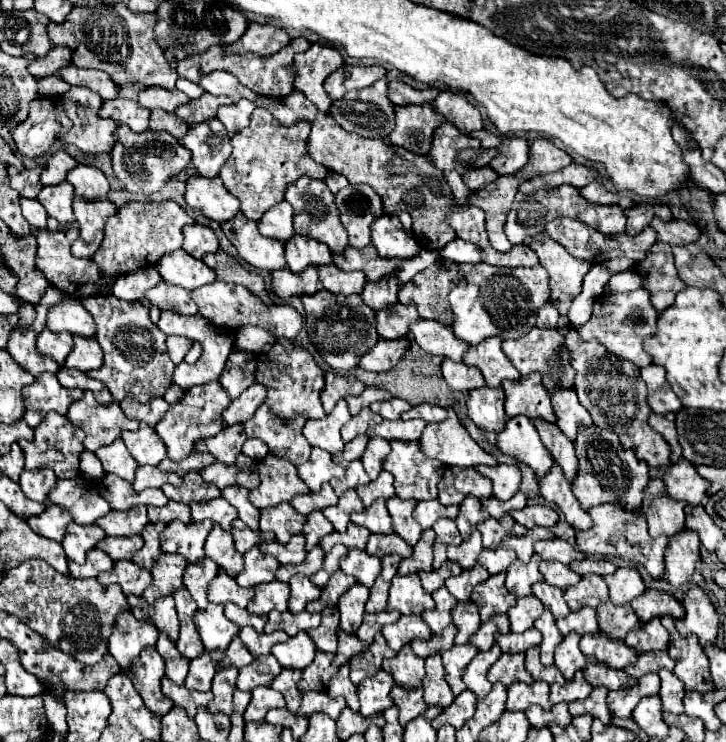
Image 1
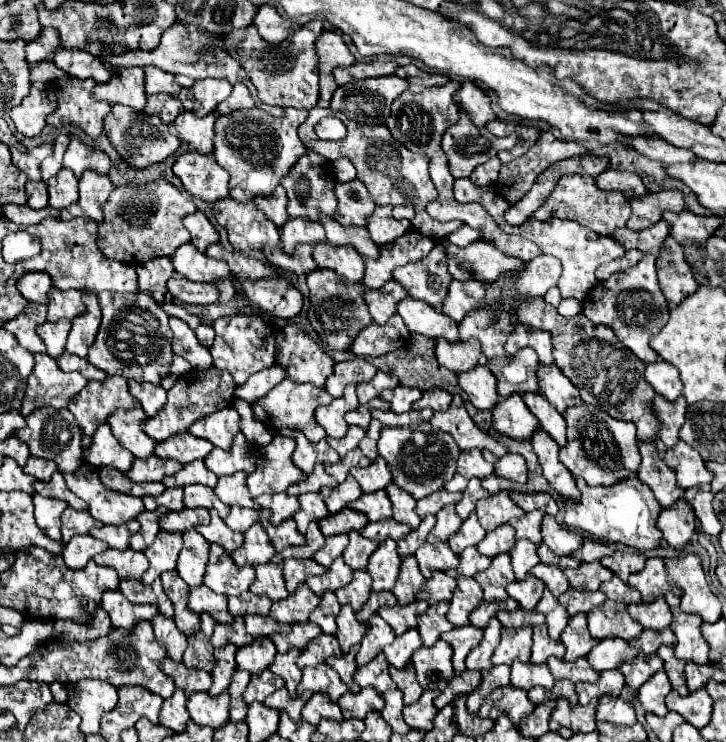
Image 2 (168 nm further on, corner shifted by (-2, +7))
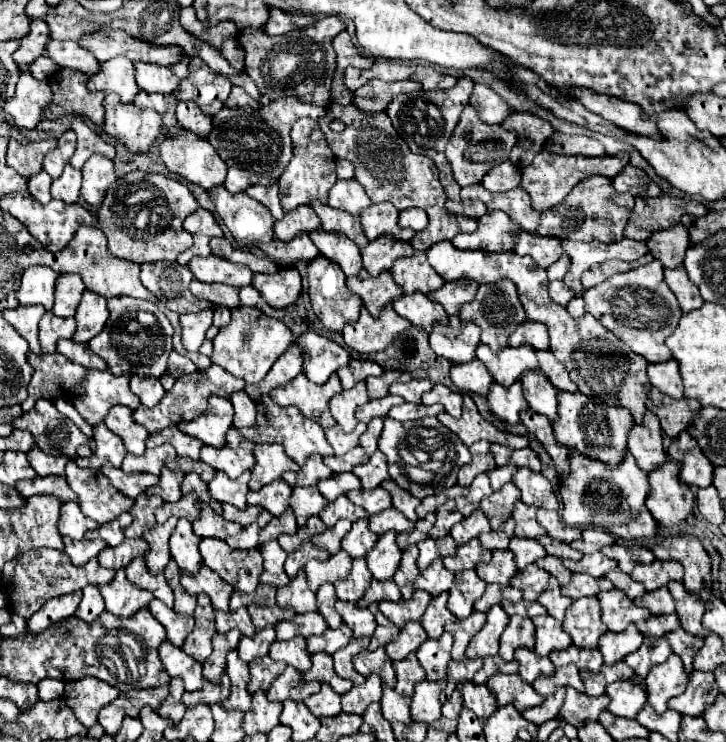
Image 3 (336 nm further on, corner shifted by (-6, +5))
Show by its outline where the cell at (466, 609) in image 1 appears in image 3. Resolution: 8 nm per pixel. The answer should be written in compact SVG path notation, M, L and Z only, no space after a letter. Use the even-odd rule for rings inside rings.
M463 570L455 574L455 582L449 590L449 610L459 618L467 618L473 612L473 602L485 592L485 582L477 578L475 570Z

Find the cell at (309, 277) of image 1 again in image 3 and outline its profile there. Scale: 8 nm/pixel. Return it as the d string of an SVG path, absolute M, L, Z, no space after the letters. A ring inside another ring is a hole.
M297 234L291 242L281 242L281 240L271 240L267 244L259 246L273 262L291 266L293 262L311 262L313 258L319 256L319 250L315 250L315 244L309 240L307 234Z

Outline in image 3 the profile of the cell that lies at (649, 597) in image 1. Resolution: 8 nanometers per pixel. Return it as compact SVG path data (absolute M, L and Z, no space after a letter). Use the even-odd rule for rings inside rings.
M655 560L651 564L639 564L631 572L631 578L637 582L643 582L645 588L657 590L659 586L665 586L671 578L683 578L683 566L679 566L677 560Z

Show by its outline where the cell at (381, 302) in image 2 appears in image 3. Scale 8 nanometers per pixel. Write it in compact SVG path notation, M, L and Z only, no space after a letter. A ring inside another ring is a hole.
M361 270L359 276L347 278L347 288L363 300L371 316L379 316L381 308L389 306L395 298L403 294L401 286L393 282L387 270L379 276L371 276L367 270Z

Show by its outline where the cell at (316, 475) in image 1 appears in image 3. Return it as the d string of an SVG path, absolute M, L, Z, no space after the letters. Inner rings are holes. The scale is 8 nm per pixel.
M265 394L257 402L257 424L251 426L251 428L237 428L237 430L239 430L239 434L243 434L251 442L279 442L285 448L285 454L291 460L295 460L299 466L303 466L303 462L307 460L307 456L315 454L315 452L319 452L321 456L331 456L333 454L329 442L325 440L323 428L315 420L303 416L297 410L297 406L283 408L283 406L275 404L269 394Z

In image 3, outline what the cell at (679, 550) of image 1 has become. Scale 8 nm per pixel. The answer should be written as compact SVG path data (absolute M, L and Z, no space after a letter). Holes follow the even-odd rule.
M667 458L663 462L663 466L657 466L651 474L649 474L649 484L651 490L647 494L647 508L653 514L653 518L661 524L679 524L687 518L687 514L691 514L693 510L693 492L689 486L679 482L679 462L673 462L671 458Z

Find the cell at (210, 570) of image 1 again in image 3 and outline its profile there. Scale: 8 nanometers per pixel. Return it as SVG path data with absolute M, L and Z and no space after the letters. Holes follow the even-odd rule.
M179 518L177 528L173 530L173 534L169 538L169 548L171 548L171 556L177 562L181 572L195 574L195 570L199 570L199 564L201 564L199 542L201 542L201 538L193 534L191 522Z

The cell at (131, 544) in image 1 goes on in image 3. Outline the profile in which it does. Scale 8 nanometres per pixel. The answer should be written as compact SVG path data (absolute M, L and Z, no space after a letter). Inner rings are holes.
M123 512L117 518L113 518L107 524L101 524L95 532L93 538L103 538L109 546L117 546L119 542L123 542L123 530L131 524L131 514Z

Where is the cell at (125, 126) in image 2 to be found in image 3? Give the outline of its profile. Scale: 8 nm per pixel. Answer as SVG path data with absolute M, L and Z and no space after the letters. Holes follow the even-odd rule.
M117 94L105 96L105 122L103 130L123 142L131 152L147 152L163 130L161 116L149 108L119 102Z

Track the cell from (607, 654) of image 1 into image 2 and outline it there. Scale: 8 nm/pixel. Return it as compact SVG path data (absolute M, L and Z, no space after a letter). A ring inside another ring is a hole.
M607 600L603 608L595 608L595 612L587 616L587 622L589 622L589 634L597 640L611 636L629 642L643 632L643 628L639 628L639 624L631 620L627 606L615 604L613 600Z

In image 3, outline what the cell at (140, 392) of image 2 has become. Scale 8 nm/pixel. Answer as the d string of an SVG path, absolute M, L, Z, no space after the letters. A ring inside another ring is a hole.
M135 374L131 376L131 392L139 396L143 406L157 406L165 394L159 378L137 378Z

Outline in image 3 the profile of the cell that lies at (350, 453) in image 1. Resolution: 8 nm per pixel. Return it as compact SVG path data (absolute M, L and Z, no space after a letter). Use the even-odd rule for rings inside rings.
M357 424L357 428L353 432L343 432L341 426L333 426L333 428L327 428L325 434L327 434L327 442L333 446L335 454L337 456L343 456L345 452L349 452L351 448L355 448L359 444L359 438L361 434L367 430L367 424Z

